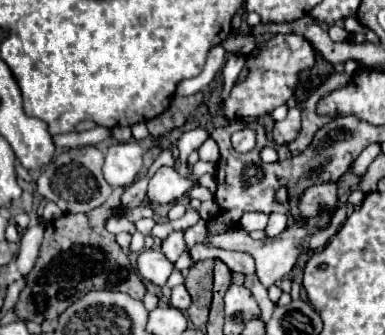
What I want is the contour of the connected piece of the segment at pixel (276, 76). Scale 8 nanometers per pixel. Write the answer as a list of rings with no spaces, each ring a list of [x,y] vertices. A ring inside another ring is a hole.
[[[296,34],[288,36],[276,36],[264,44],[264,50],[256,58],[248,58],[246,66],[250,70],[248,78],[234,86],[232,96],[222,102],[222,110],[226,120],[234,118],[260,118],[264,114],[270,114],[274,108],[288,102],[290,92],[294,92],[294,86],[298,86],[298,74],[303,70],[314,66],[314,50],[312,46]]]

